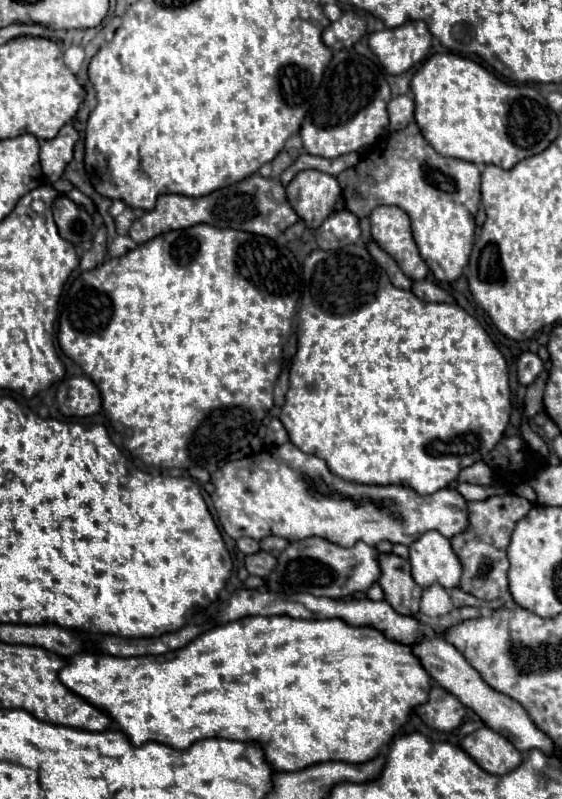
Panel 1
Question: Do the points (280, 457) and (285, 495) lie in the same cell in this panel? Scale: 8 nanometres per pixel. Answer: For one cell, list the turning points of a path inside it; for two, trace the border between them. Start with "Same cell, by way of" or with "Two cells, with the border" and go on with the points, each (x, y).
Same cell, by way of (273, 475)

